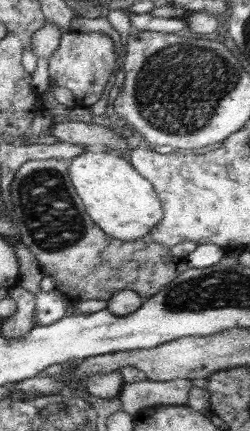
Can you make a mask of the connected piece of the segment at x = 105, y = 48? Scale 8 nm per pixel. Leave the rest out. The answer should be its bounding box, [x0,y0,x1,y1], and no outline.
[49,31,117,108]

